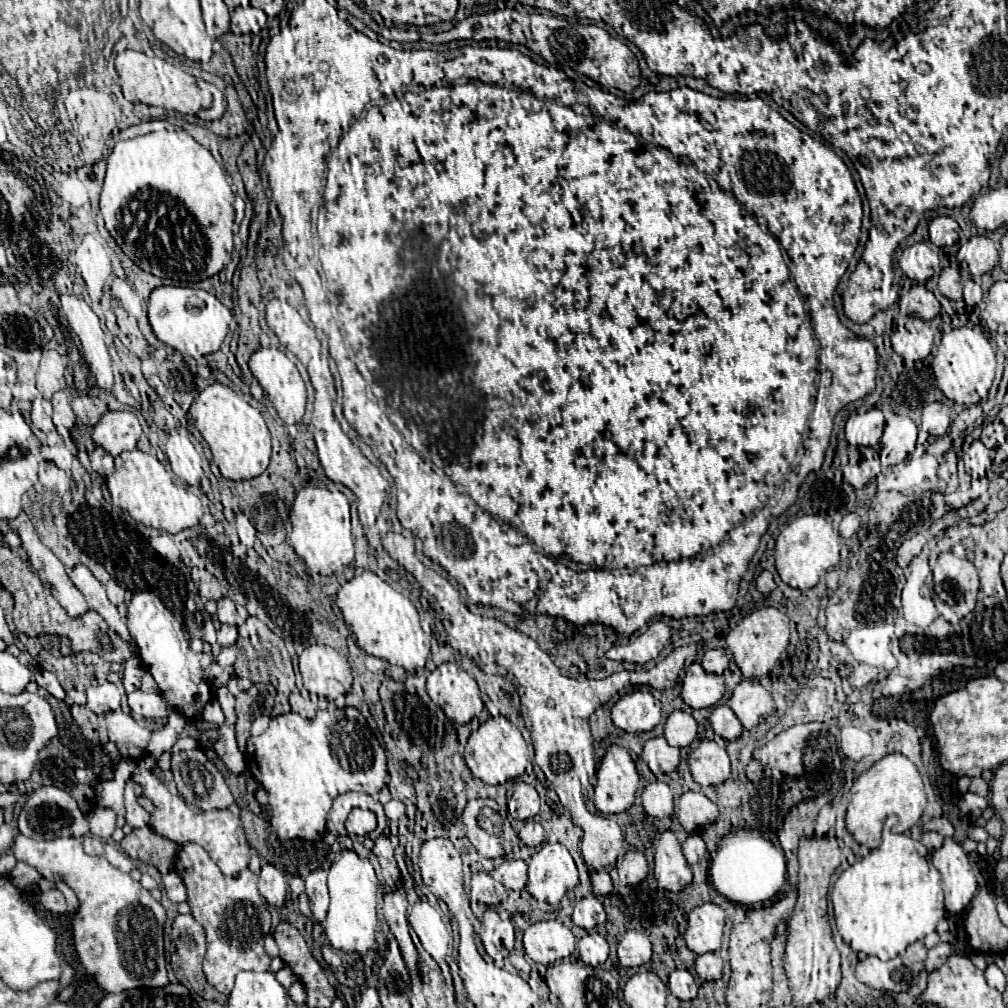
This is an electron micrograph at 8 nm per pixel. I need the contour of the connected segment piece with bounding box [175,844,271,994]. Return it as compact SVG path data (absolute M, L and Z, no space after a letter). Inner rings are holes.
M199 844L183 846L175 870L187 886L187 904L191 906L193 918L207 932L207 954L203 962L207 982L215 990L229 994L237 972L269 970L271 958L263 950L263 940L271 928L271 914L267 902L257 892L257 876L249 868L241 870L237 876L225 876Z

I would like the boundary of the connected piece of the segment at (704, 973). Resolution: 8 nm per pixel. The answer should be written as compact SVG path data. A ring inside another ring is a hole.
M707 952L695 958L695 970L703 980L719 980L721 968L723 968L723 960L715 952Z

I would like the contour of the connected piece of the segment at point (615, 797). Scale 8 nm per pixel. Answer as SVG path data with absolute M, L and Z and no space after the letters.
M609 746L599 770L595 784L595 806L603 814L625 812L635 802L635 792L639 786L639 774L631 754L621 746Z

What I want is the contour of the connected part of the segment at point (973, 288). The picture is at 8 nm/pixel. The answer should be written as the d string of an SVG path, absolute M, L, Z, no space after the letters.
M973 280L965 282L965 302L967 302L969 306L975 306L975 304L979 304L979 302L981 302L981 298L983 298L981 288L979 288Z

